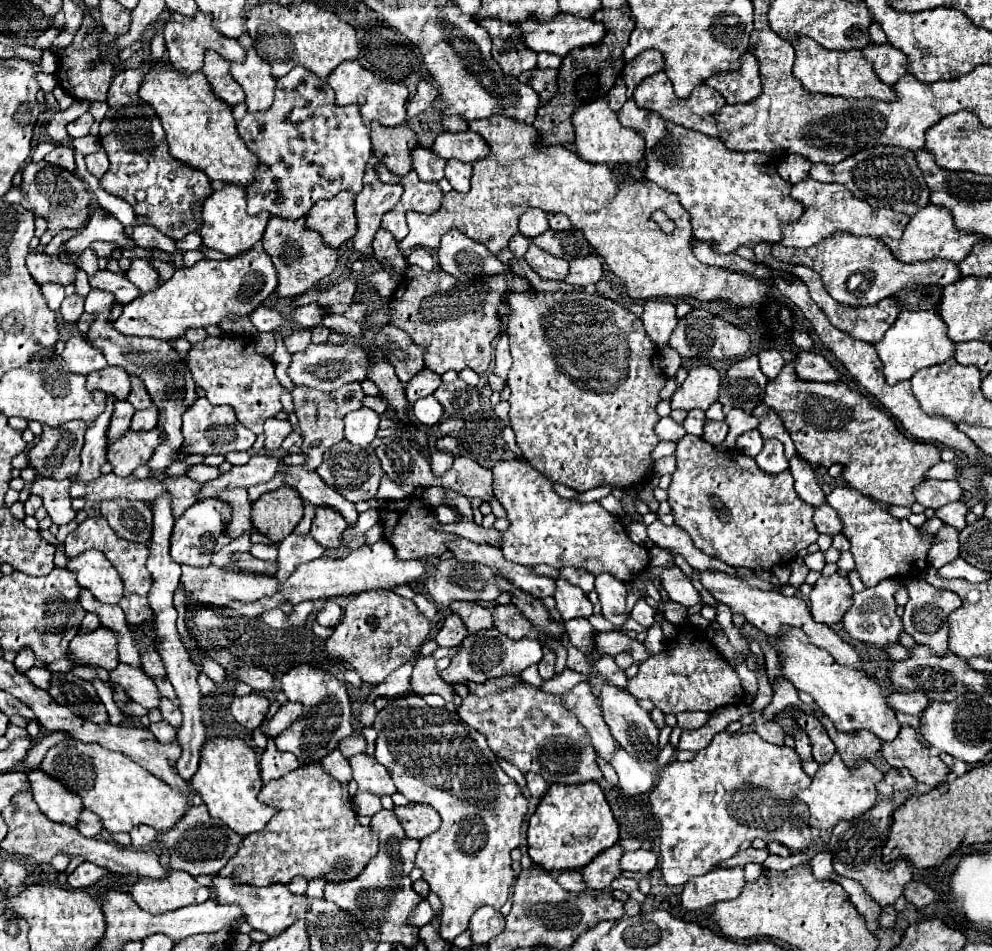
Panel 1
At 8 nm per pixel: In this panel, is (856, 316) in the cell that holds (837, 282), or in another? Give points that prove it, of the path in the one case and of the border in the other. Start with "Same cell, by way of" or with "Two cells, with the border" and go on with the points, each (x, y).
Two cells, with the border (805, 267), (813, 269), (813, 271), (816, 271), (821, 276), (829, 295), (835, 301), (849, 307), (874, 305), (881, 301), (881, 299), (895, 296)

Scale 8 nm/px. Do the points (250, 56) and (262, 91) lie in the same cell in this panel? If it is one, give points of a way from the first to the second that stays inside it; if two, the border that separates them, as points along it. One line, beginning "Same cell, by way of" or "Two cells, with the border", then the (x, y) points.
Same cell, by way of (257, 94)

